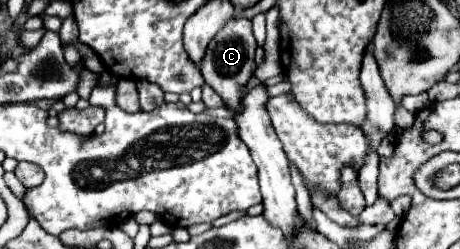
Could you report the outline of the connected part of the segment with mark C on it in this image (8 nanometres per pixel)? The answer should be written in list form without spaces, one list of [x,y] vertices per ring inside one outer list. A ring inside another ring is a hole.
[[[232,19],[226,23],[226,27],[212,39],[206,57],[200,65],[204,81],[224,99],[224,105],[234,113],[242,111],[242,95],[244,87],[254,75],[256,63],[254,63],[254,51],[256,51],[256,39],[252,35],[252,23],[248,19]]]

